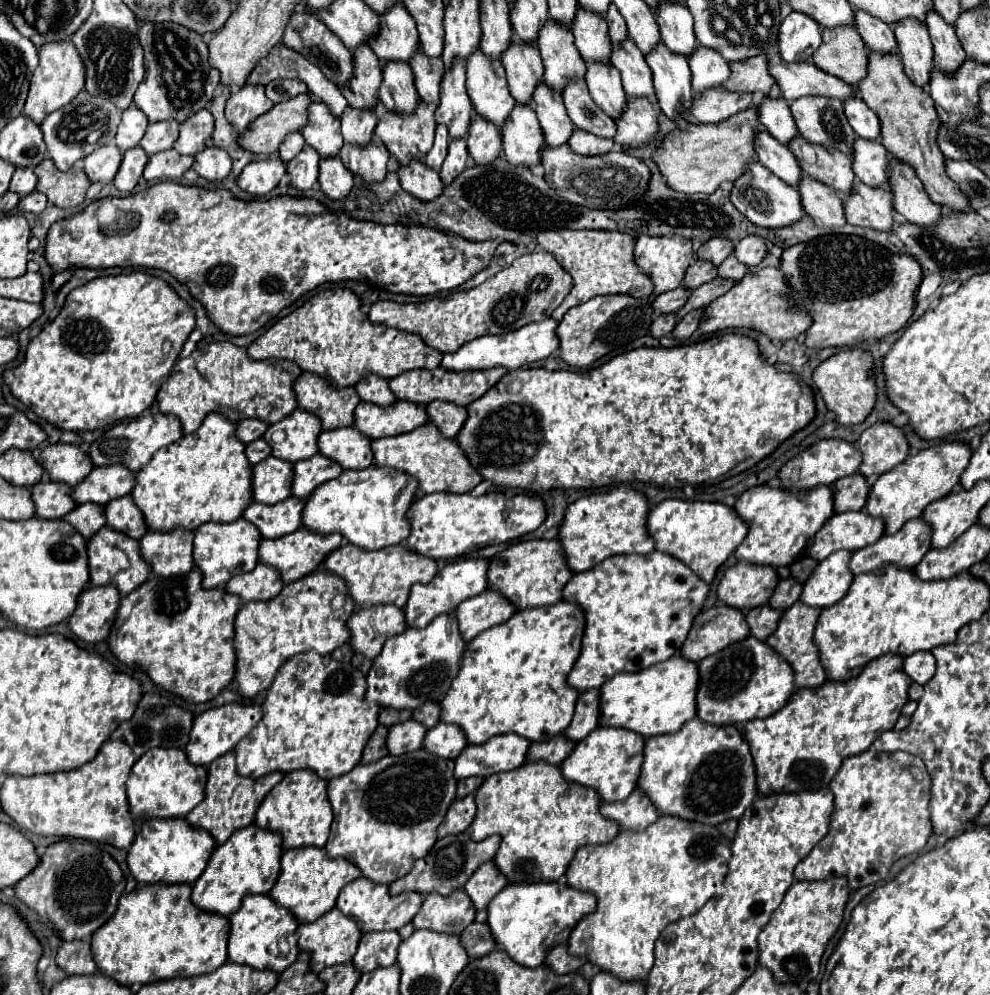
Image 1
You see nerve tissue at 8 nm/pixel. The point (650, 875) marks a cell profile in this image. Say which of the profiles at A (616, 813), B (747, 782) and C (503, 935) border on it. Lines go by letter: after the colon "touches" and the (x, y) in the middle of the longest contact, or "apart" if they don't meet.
A: touches (641, 830)
B: touches (688, 820)
C: touches (586, 913)

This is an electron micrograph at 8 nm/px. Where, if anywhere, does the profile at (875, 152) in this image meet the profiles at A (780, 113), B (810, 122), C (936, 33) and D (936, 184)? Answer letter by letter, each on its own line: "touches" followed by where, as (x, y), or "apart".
A: apart
B: touches (852, 146)
C: apart
D: touches (885, 148)

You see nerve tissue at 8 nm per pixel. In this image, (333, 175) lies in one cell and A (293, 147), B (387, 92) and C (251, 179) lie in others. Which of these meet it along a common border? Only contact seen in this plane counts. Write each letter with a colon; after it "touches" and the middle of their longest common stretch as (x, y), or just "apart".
A: apart
B: apart
C: apart

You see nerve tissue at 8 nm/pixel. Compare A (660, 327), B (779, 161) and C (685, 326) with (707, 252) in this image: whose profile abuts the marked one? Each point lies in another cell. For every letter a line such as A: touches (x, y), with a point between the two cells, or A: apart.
A: apart
B: apart
C: apart

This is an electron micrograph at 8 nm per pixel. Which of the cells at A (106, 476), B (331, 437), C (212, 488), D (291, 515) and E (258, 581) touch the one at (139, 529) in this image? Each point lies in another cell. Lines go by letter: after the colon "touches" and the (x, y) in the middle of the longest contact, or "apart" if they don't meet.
A: touches (115, 498)
B: apart
C: touches (139, 511)
D: apart
E: apart

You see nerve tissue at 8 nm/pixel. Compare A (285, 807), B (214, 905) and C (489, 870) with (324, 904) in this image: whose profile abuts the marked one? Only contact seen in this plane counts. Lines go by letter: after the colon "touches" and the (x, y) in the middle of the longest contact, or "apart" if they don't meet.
A: touches (304, 846)
B: touches (278, 873)
C: apart

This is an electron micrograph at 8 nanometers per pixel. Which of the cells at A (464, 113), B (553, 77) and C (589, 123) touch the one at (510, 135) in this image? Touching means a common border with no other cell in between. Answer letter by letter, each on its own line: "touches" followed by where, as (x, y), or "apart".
A: apart
B: apart
C: apart

